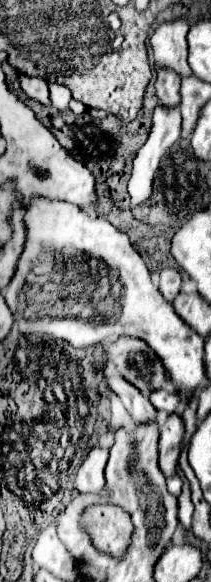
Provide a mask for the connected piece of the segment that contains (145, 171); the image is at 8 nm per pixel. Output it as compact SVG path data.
M161 104L153 112L153 128L147 142L135 156L133 172L129 178L129 196L131 196L131 210L145 204L153 194L153 180L159 170L163 156L167 156L173 144L181 136L181 114L179 108L173 112L165 112Z

